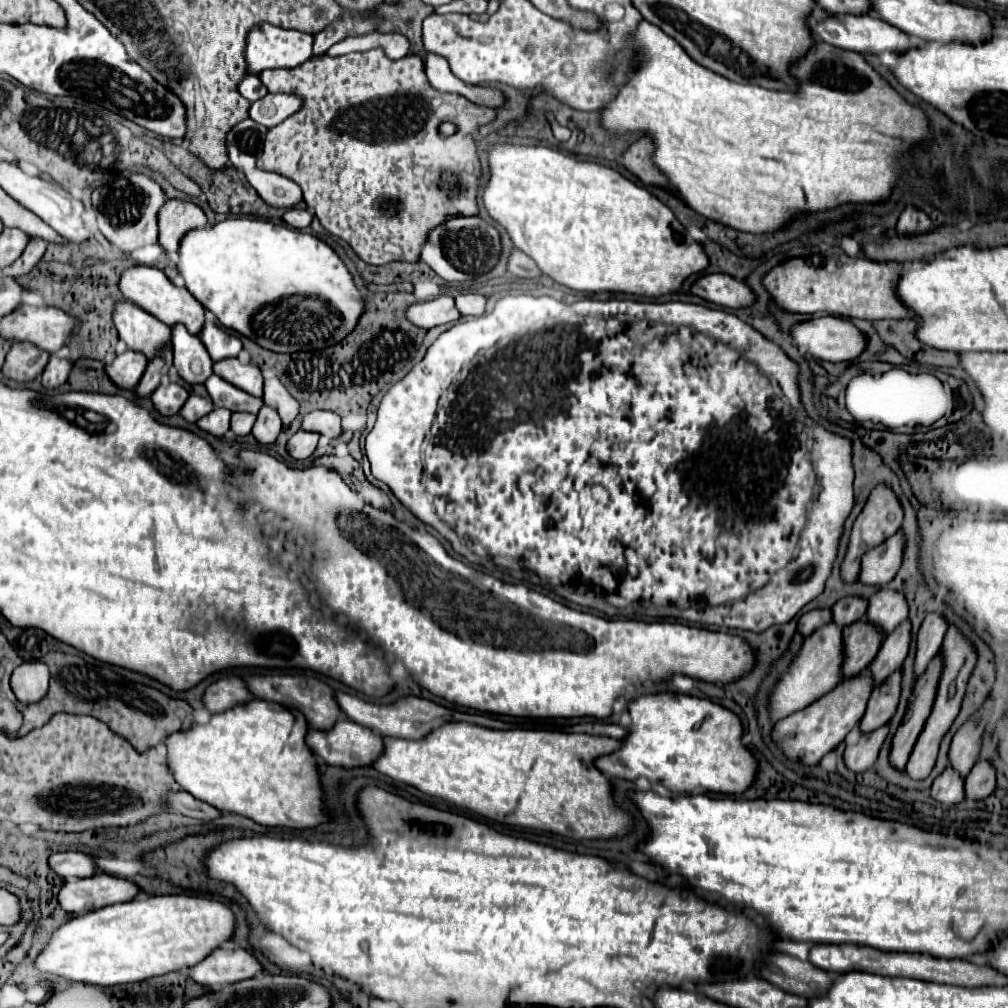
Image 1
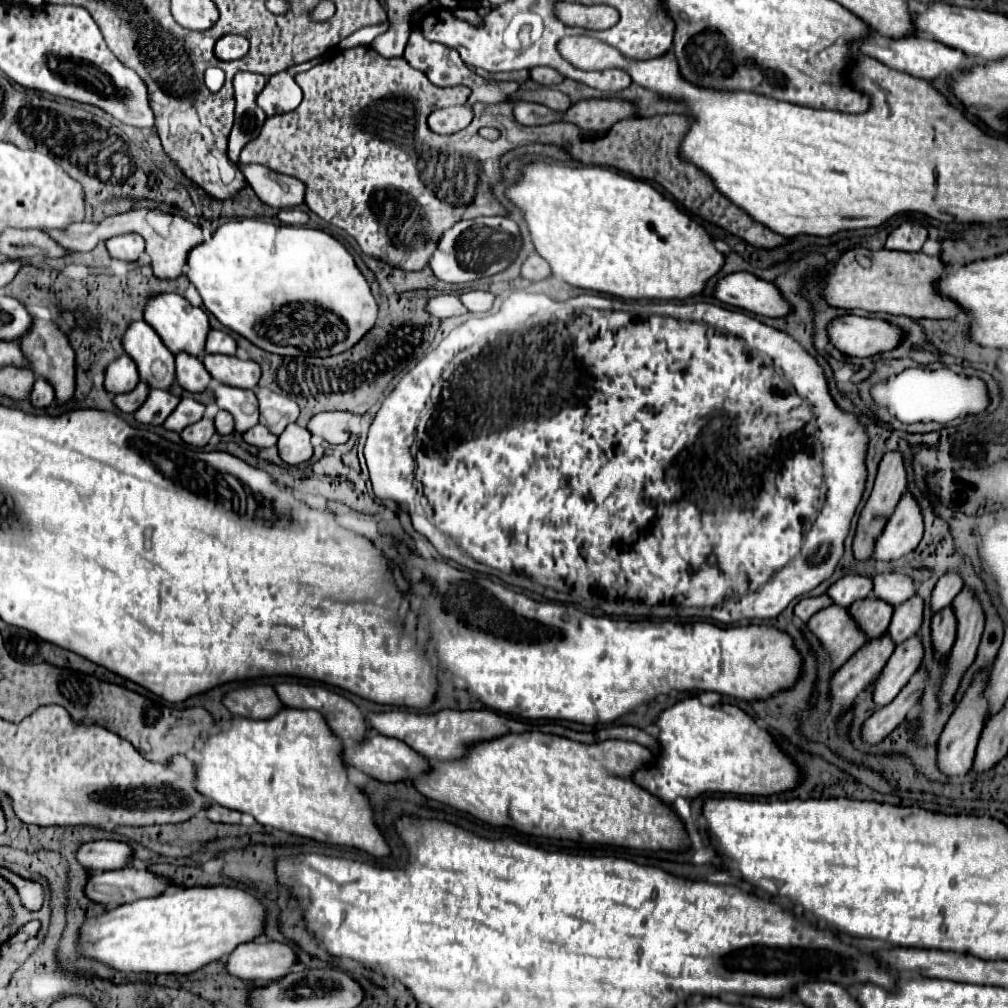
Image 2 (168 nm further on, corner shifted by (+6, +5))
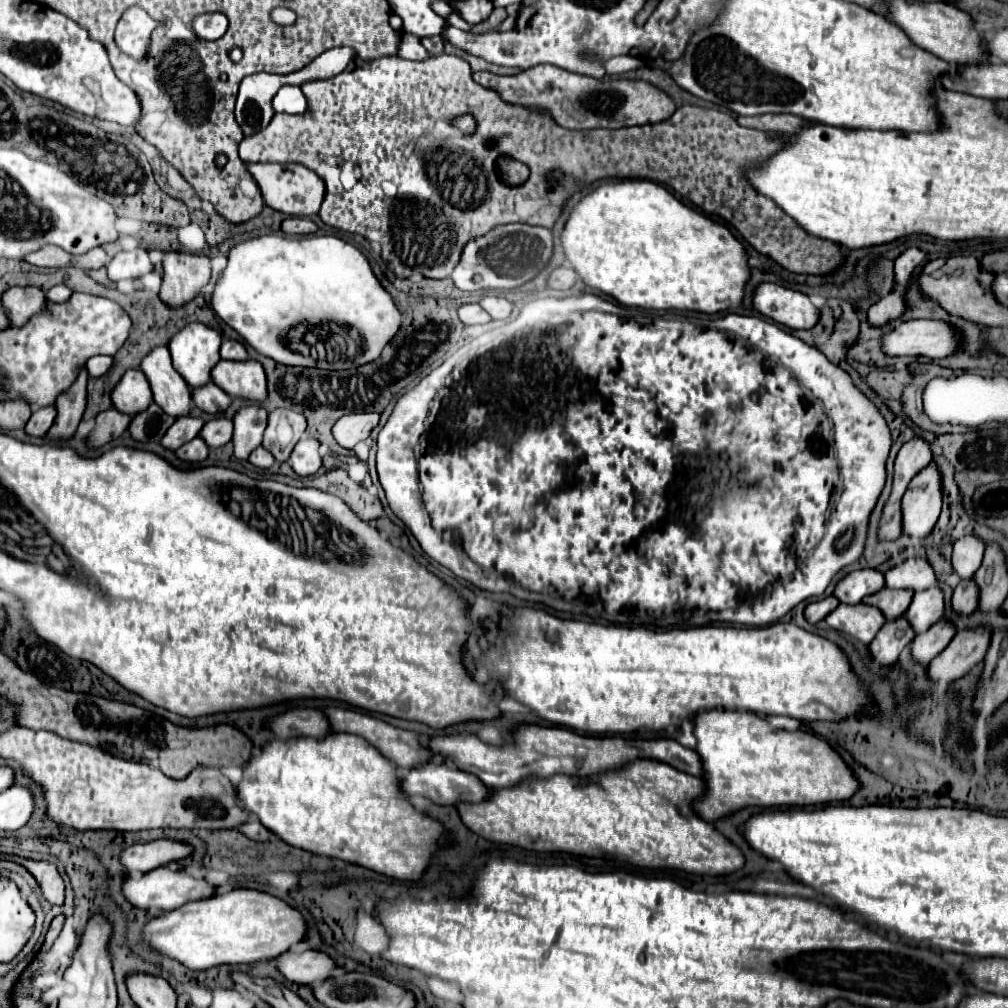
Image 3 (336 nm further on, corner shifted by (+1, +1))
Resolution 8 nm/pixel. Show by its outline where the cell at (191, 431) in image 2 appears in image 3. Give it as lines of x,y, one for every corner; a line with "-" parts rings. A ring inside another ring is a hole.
194,437
192,441
188,441
186,445
182,445
176,455
184,461
202,461
208,457
208,445
204,443
202,437

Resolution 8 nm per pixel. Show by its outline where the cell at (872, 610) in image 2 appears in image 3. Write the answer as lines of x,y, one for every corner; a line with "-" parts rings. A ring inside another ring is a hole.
886,587
874,595
864,597
864,605
878,607
886,617
886,621
894,621
896,617
904,615
910,601
912,601
912,591
892,591

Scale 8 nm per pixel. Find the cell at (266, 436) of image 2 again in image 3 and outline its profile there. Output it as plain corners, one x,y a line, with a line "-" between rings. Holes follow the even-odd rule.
260,445
260,447
256,447
256,449
250,453
248,461
250,461
252,465
256,465
256,467
268,469
268,467
272,467
272,463
274,463
274,455
272,455
268,449
264,449
264,445

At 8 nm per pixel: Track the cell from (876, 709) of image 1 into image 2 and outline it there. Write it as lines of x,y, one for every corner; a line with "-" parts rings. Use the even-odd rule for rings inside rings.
915,635
903,643
899,643
889,657
885,669
883,669
883,679
877,681
875,687
875,703
877,707
883,707
893,701
893,697
907,685
911,675
919,669
923,661
923,643
921,637

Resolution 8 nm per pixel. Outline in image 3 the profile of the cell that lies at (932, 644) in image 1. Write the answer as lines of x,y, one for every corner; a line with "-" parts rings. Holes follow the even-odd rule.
962,537
960,541
954,543
952,553
954,573
962,581
970,579
982,563
982,555
984,555
984,543
978,537

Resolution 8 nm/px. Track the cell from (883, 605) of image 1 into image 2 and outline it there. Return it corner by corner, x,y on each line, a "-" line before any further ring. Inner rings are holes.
897,571
875,575
873,585
875,585
873,595
891,603
891,605
895,605
895,607
915,595
913,579
905,573
897,573

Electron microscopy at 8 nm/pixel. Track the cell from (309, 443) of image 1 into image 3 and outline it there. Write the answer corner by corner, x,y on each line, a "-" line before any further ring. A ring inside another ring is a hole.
308,437
308,439
300,439
296,443
296,447
290,453
288,463
292,465
292,469
300,475
300,477
308,477
314,475
320,467
322,467
322,459
318,455
318,441

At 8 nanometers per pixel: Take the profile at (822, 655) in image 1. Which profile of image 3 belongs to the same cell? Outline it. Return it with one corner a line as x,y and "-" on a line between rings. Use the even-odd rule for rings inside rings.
840,603
824,621
832,629
838,629
838,631
854,637
864,645
868,645
880,631
880,627
886,623
880,609
868,607
862,603
858,603
858,605

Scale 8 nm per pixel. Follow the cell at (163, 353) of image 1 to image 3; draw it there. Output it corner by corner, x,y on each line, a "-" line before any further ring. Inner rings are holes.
108,409
108,411
102,411
98,417
96,417
96,427
92,429
92,433
88,435
88,443
92,447
102,447
104,443
120,437
130,421
132,421
134,415
126,415
126,413
120,413
118,409

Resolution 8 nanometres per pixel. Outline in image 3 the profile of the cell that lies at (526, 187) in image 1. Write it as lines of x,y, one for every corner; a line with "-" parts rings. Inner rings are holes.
646,179
606,181
592,193
584,195
570,207
570,215
560,235
560,245
580,281
626,307
716,313
732,305
740,305
744,283
750,277
744,247
728,227
686,207
662,185

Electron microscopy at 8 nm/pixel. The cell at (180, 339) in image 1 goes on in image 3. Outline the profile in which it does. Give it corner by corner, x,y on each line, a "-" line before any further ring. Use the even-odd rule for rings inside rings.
208,381
202,387
194,387
192,399
206,413
220,413
230,405
230,395
224,393
214,381

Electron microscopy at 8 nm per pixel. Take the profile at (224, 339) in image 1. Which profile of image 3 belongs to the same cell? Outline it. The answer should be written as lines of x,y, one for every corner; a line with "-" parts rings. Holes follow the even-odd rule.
222,341
220,355
222,355
222,359
232,359
232,361
246,361
248,359
244,345
238,341

